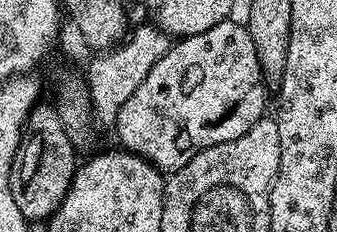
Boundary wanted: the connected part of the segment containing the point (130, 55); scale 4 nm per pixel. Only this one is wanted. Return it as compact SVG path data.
M145 21L142 27L135 27L128 32L124 41L118 43L116 47L94 54L97 56L89 63L89 75L87 74L89 96L98 124L116 124L119 109L123 109L123 101L127 101L127 97L131 97L131 93L135 93L135 89L143 85L147 73L151 73L151 65L155 65L155 61L159 61L159 57L163 57L163 53L167 53L171 46L170 36L154 27L152 22Z

